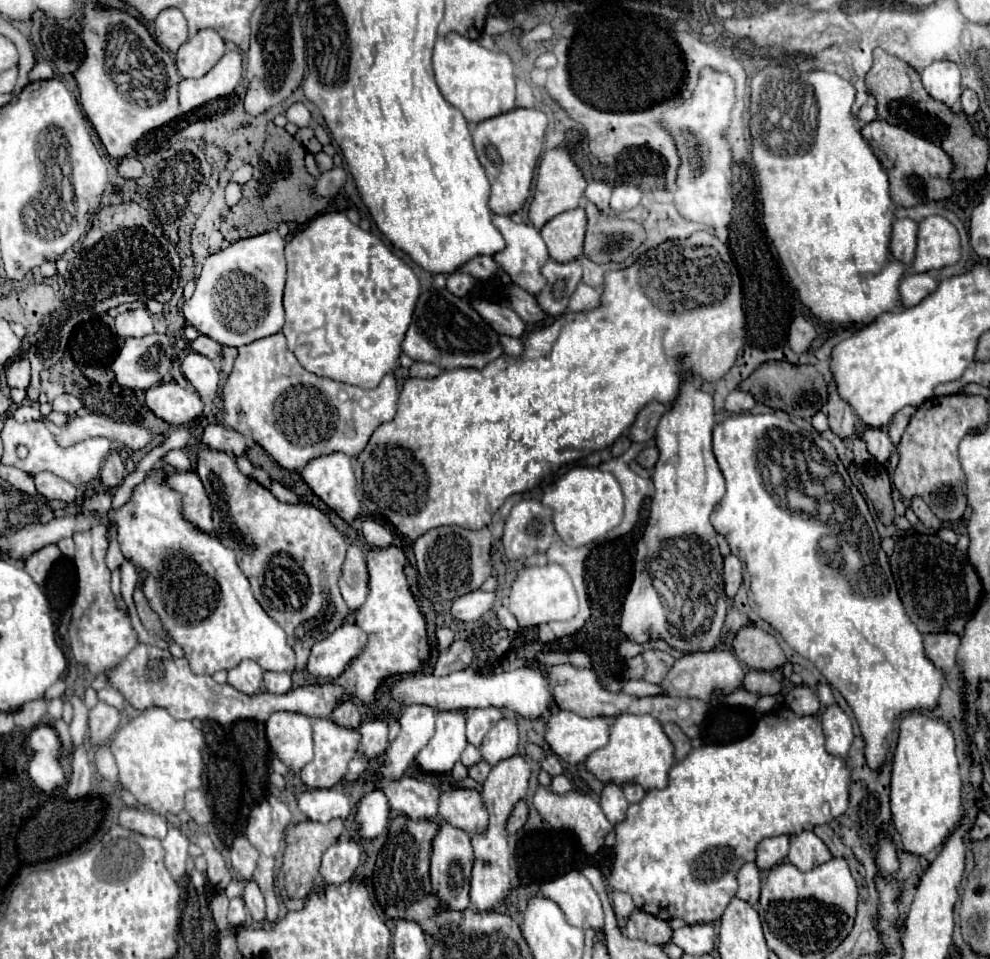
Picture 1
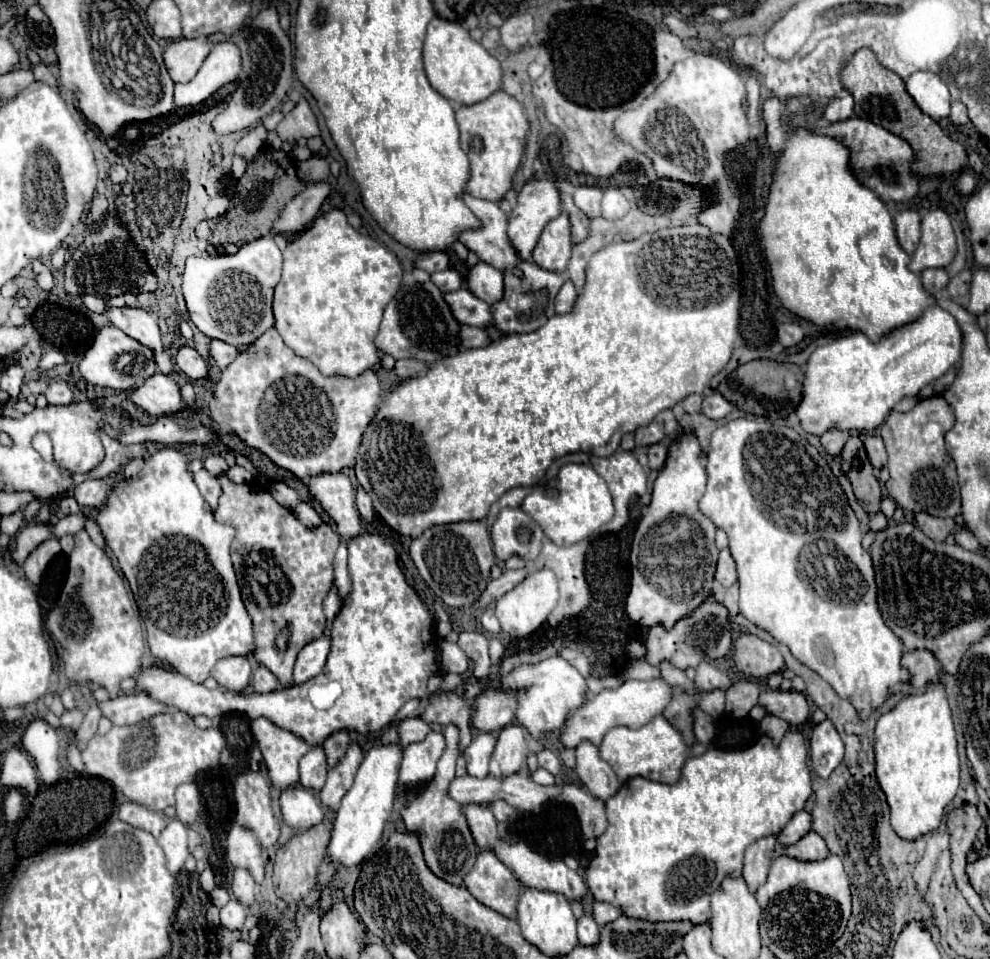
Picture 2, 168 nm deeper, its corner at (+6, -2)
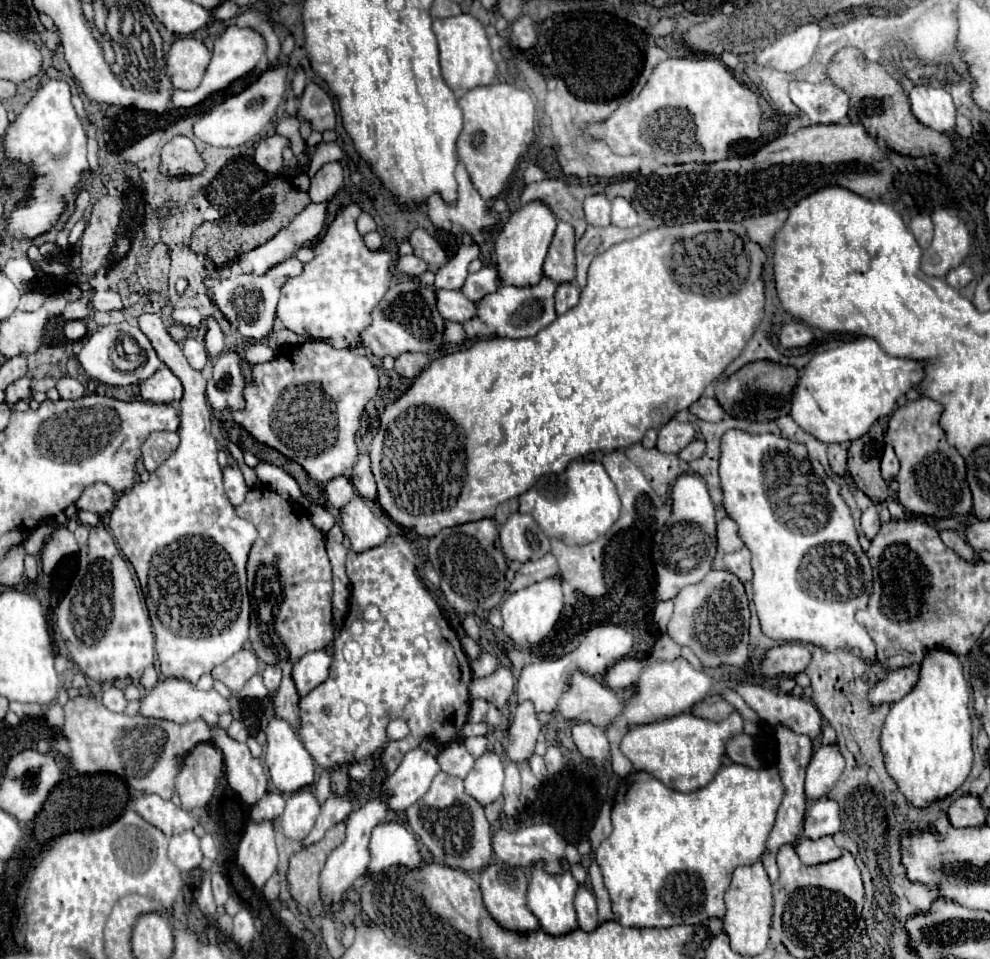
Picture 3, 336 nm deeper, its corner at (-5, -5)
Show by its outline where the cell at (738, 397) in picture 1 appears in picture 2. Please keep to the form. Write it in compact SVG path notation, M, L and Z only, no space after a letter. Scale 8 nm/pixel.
M713 393L705 397L701 403L701 413L709 419L723 419L731 409L731 403L721 393Z

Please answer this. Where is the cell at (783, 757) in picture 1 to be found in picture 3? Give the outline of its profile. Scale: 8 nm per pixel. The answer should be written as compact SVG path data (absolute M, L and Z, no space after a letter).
M728 764L728 766L722 766L714 780L704 786L704 788L698 788L694 792L678 792L678 790L672 790L668 786L664 786L660 780L656 780L654 776L650 776L648 772L632 772L628 774L618 792L616 792L616 798L614 798L614 808L612 808L612 834L598 846L598 850L594 852L594 858L602 870L602 876L604 876L604 886L606 890L610 892L610 900L612 900L612 910L616 914L616 920L622 924L622 926L638 926L638 928L668 928L668 926L678 926L678 924L700 924L702 920L706 918L722 918L726 914L726 908L724 908L724 892L728 890L728 884L730 884L730 876L732 876L732 870L736 870L738 866L742 864L754 864L760 860L762 852L764 852L764 842L770 834L770 828L774 824L774 818L776 818L776 810L780 806L784 798L784 786L782 786L782 780L780 780L780 774L778 774L778 768L772 766L772 768L760 768L760 770L752 770L750 766L740 766L740 764Z

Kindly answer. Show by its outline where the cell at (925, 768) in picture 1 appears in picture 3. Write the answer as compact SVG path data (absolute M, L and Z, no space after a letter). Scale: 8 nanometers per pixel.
M934 650L928 652L922 660L920 668L920 680L914 686L910 694L906 694L900 702L894 702L890 708L890 714L884 720L882 734L880 734L880 750L884 754L884 764L888 774L894 778L896 786L900 786L900 792L912 806L930 806L938 800L948 798L954 790L958 790L964 780L968 778L972 770L972 724L970 724L970 712L968 712L970 692L968 684L962 674L962 662L958 656L946 650Z

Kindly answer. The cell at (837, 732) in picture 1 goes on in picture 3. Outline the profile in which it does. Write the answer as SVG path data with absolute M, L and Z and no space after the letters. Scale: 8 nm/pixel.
M822 744L806 770L806 796L818 800L830 792L844 770L844 756L838 744Z

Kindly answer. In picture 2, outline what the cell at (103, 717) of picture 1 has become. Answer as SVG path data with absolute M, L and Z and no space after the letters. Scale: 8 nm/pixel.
M129 693L119 695L117 699L101 703L101 711L105 717L113 721L113 725L133 725L141 719L149 719L153 715L169 711L169 707L157 699L153 699L149 693Z

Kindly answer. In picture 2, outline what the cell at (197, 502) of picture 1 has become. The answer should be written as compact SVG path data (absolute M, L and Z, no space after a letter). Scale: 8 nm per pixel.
M201 469L199 473L195 473L195 483L197 483L201 495L205 495L205 501L207 501L207 503L213 507L213 511L215 511L217 499L221 497L221 485L219 485L217 477L211 475L207 469Z

